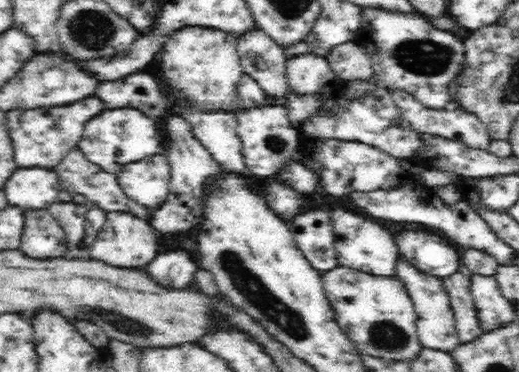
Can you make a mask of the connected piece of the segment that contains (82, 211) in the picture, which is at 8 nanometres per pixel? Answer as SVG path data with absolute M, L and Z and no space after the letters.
M73 202L53 203L47 210L57 220L66 235L69 251L78 251L83 248L83 237L85 237L85 217L88 212L84 204Z

